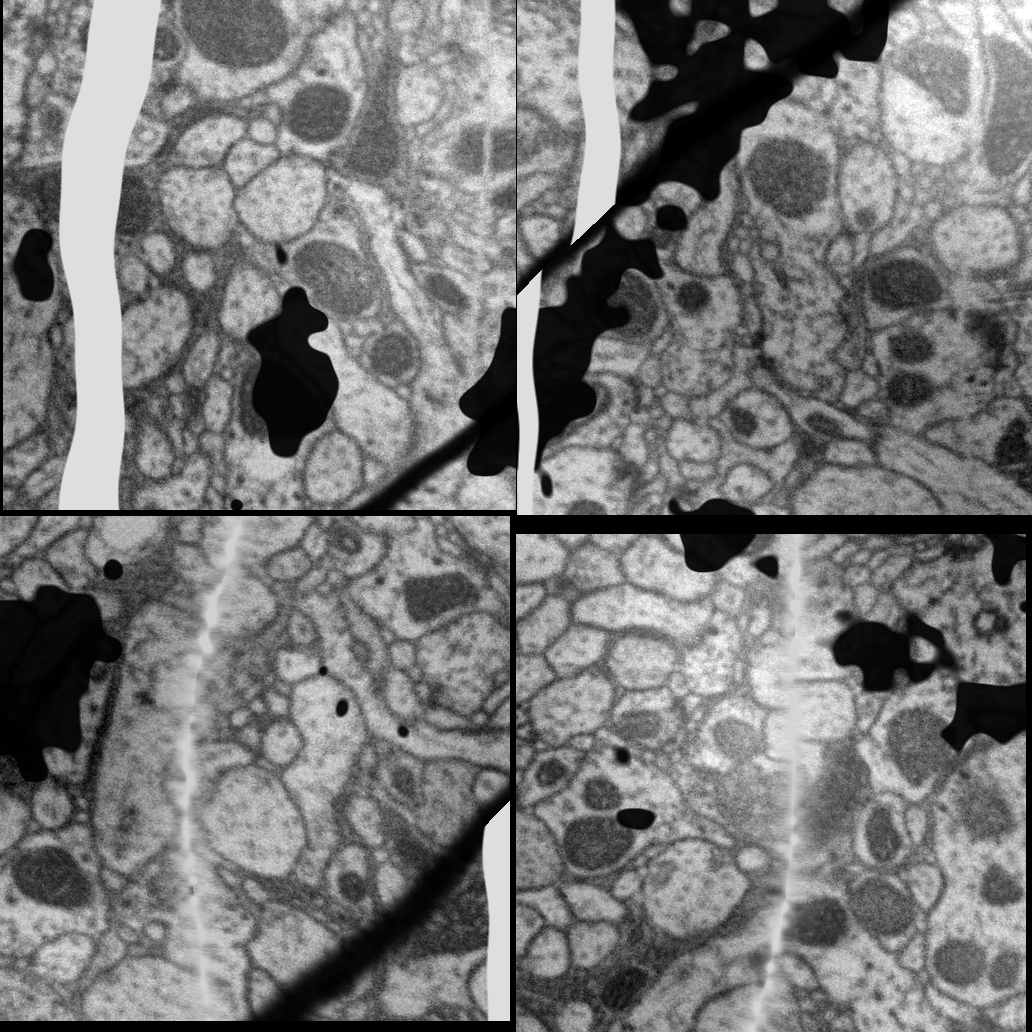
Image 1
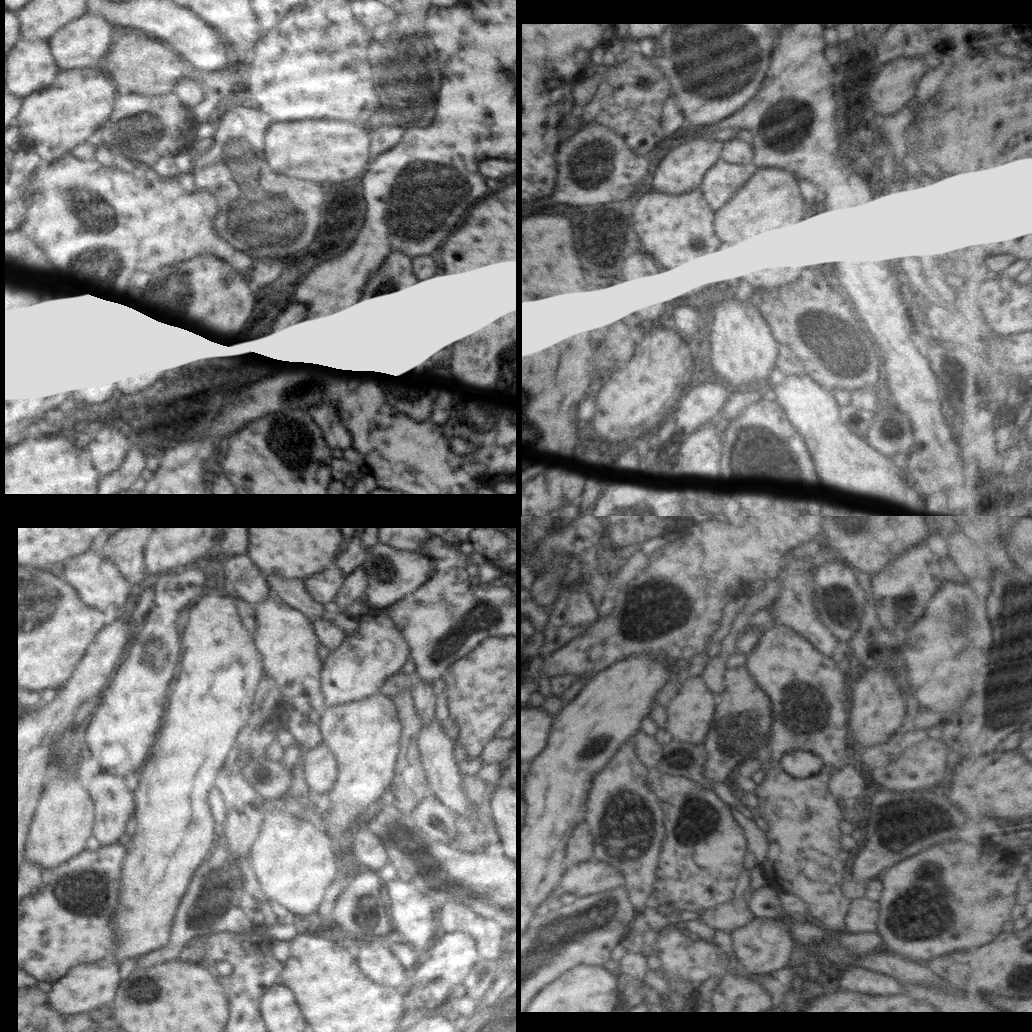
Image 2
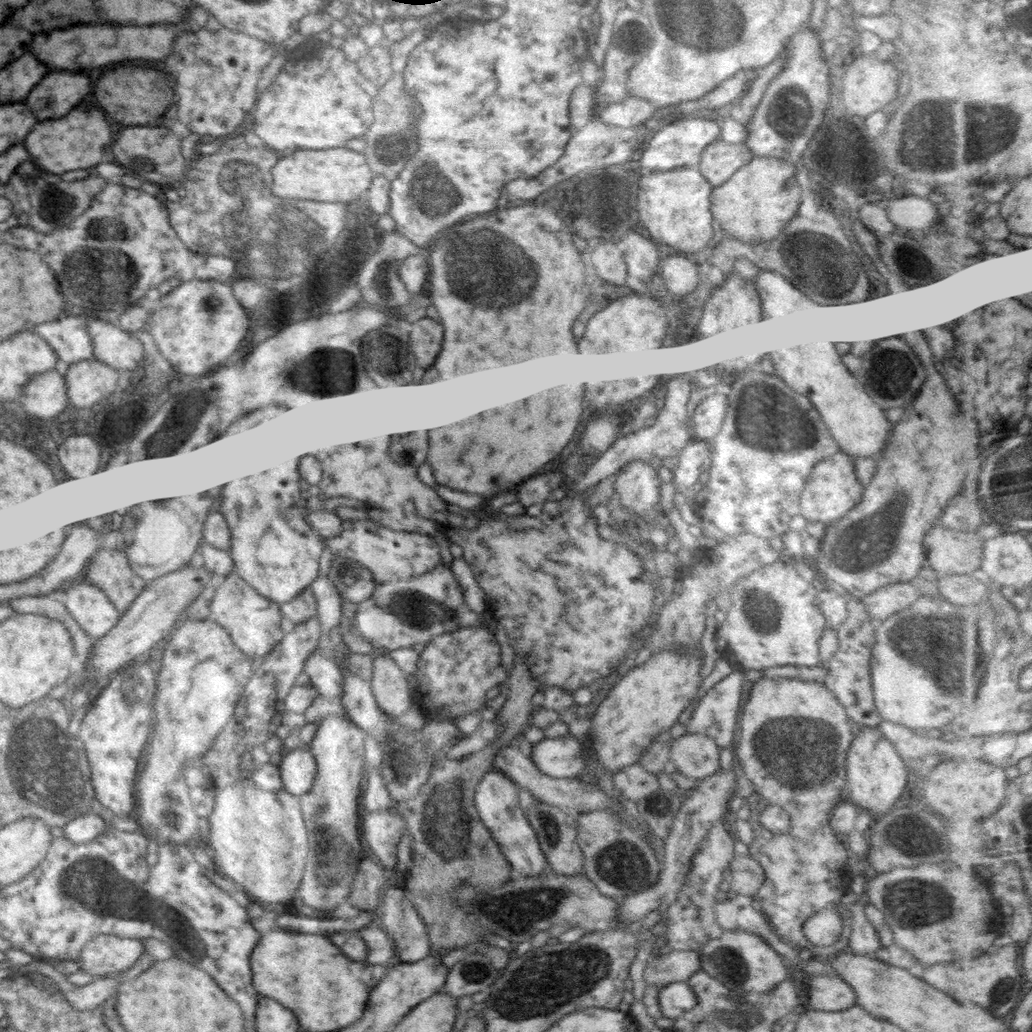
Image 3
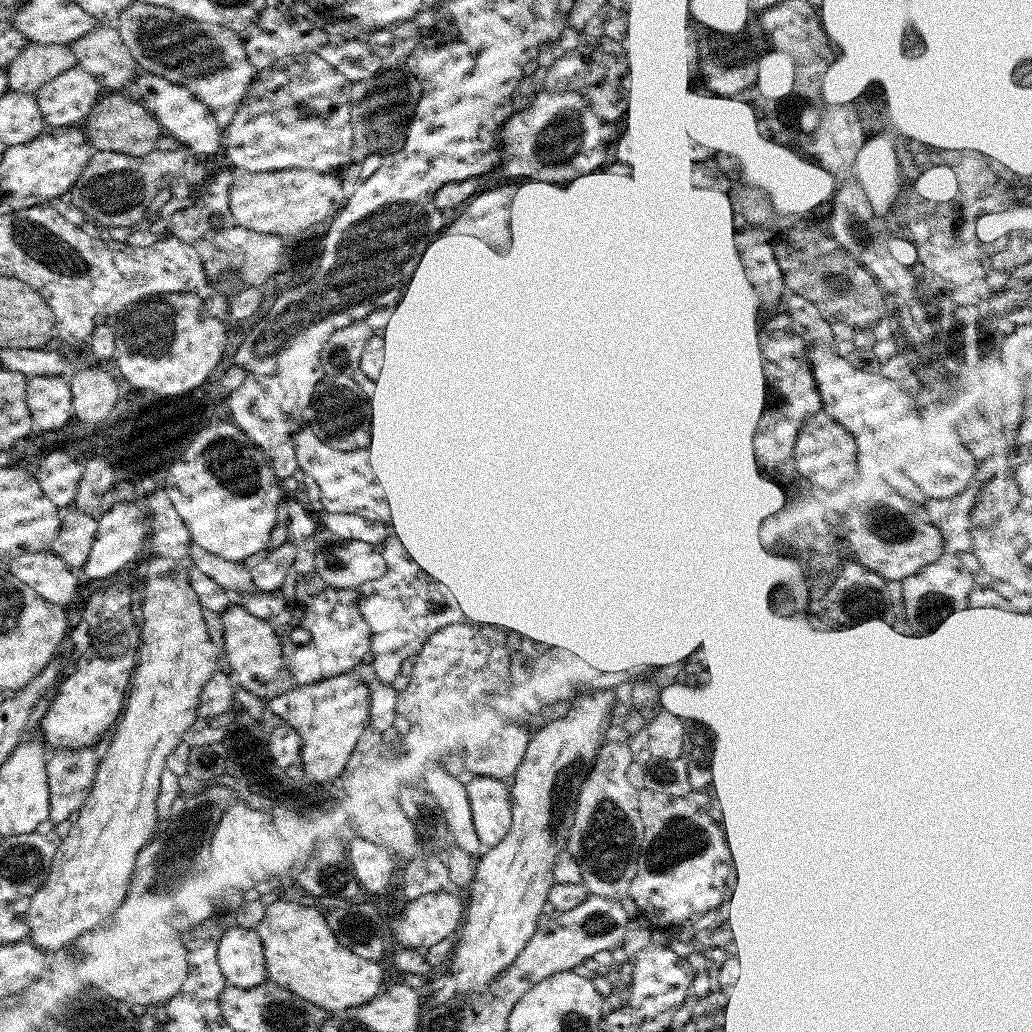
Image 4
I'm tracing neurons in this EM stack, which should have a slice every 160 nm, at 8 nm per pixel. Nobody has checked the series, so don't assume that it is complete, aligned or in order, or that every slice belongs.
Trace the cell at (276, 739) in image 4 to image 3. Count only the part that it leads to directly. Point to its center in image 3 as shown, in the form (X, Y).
(298, 771)

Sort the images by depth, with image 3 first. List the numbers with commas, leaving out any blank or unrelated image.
3, 1, 2, 4

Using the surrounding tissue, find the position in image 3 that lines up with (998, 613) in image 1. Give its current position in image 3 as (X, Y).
(512, 82)

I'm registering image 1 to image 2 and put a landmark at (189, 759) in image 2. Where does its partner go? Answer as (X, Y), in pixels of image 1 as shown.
(136, 750)

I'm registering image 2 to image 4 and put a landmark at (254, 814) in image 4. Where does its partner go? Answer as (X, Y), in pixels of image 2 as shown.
(302, 835)

